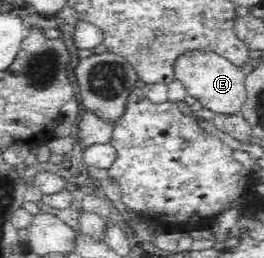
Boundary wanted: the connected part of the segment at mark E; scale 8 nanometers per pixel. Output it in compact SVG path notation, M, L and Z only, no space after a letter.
M188 51L175 60L175 75L186 88L186 94L197 98L202 112L207 114L239 113L247 100L246 75L240 67L214 52Z

